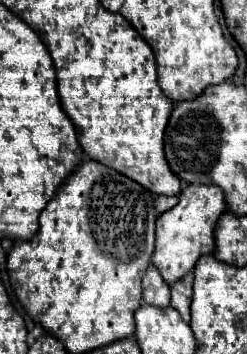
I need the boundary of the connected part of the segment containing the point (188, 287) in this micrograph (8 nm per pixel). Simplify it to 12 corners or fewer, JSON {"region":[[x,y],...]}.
{"region":[[188,273],[176,281],[172,307],[190,323],[192,279]]}

